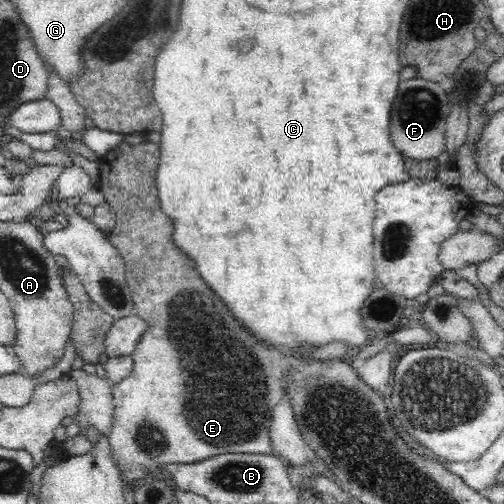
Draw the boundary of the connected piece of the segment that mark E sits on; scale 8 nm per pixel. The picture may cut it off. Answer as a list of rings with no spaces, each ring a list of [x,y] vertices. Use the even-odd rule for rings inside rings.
[[[148,140],[139,145],[132,146],[122,141],[116,148],[107,152],[102,158],[98,159],[100,168],[101,185],[99,190],[104,194],[104,201],[115,210],[116,224],[114,230],[107,236],[118,252],[125,260],[125,280],[129,284],[133,307],[135,314],[146,322],[146,330],[139,335],[135,344],[134,352],[130,354],[132,361],[132,372],[130,376],[121,380],[113,387],[114,420],[112,430],[109,434],[109,443],[111,446],[110,456],[122,474],[124,479],[125,491],[130,490],[130,486],[148,480],[155,475],[162,474],[162,466],[186,465],[206,458],[218,456],[218,454],[238,453],[238,454],[267,454],[276,455],[273,451],[271,438],[269,435],[269,426],[271,421],[271,412],[274,406],[281,401],[282,398],[282,354],[278,350],[268,350],[266,346],[258,344],[240,324],[230,315],[230,311],[226,309],[226,305],[222,303],[222,299],[218,295],[210,291],[210,286],[200,278],[197,268],[195,268],[192,259],[186,257],[186,254],[178,250],[172,242],[173,222],[170,217],[160,210],[158,205],[158,195],[156,194],[156,170],[158,166],[158,145]]]

